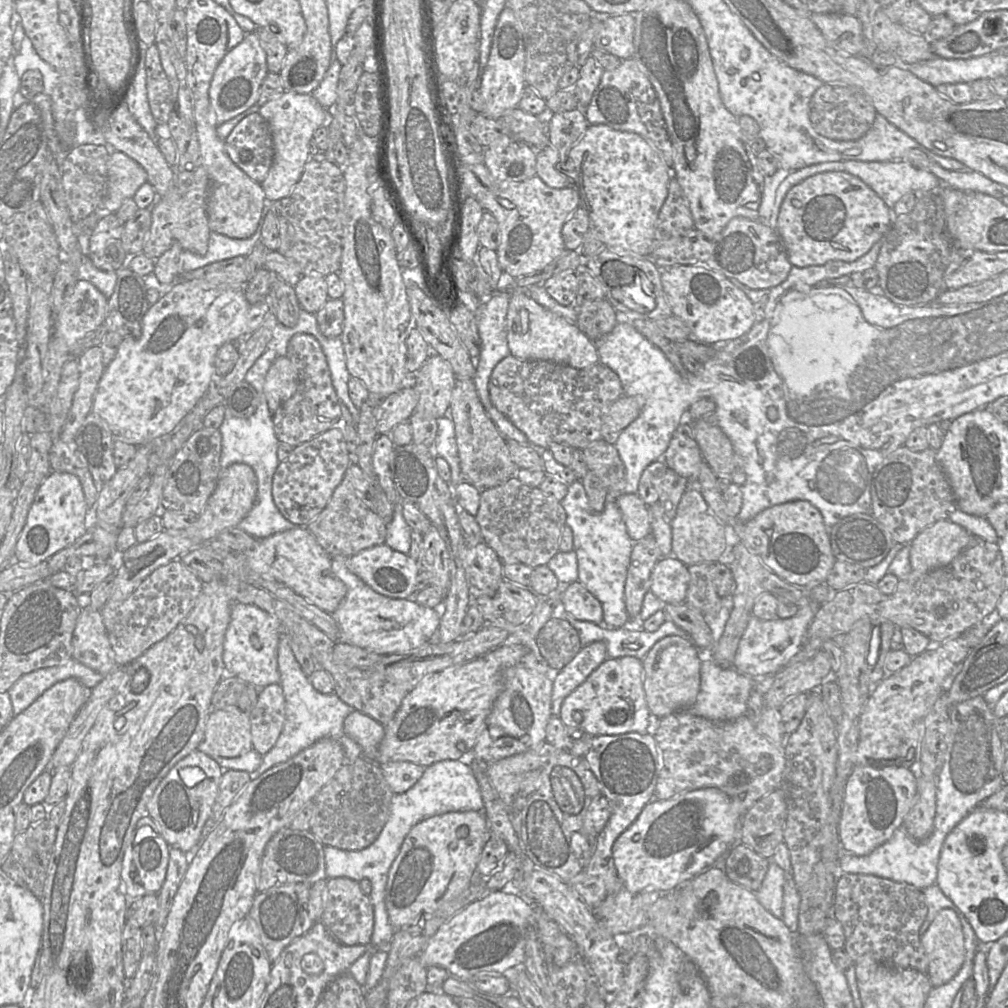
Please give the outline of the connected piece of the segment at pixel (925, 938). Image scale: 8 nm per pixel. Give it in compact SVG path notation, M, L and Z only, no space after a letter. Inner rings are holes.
M952 909L940 910L921 936L929 960L927 976L932 986L952 980L962 968L966 951L960 919Z

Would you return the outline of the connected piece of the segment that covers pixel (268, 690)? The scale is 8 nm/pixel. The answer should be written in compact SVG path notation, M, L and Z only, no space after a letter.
M280 684L259 688L257 702L249 712L253 750L265 755L276 743L285 721L285 697Z

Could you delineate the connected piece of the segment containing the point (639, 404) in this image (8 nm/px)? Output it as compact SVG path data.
M641 395L622 396L614 402L602 420L603 439L613 445L617 435L638 418L644 405L645 398Z

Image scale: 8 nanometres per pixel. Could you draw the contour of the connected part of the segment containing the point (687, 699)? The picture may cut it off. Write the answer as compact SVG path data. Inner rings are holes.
M667 636L659 640L641 660L646 703L654 718L688 709L700 690L700 662L703 656L690 639Z

